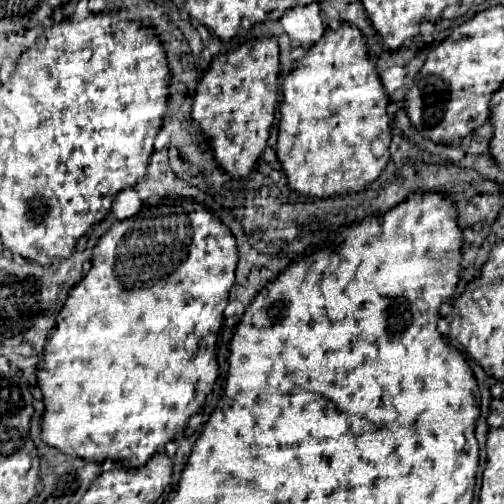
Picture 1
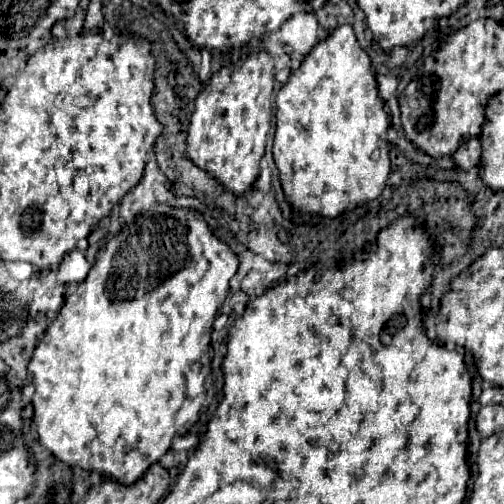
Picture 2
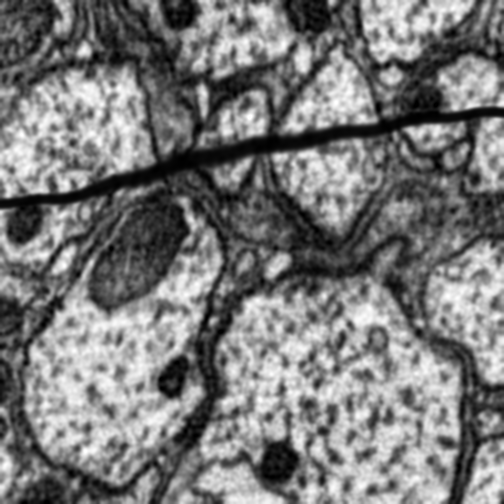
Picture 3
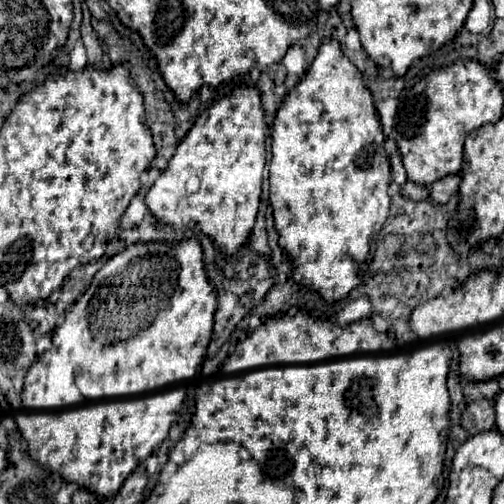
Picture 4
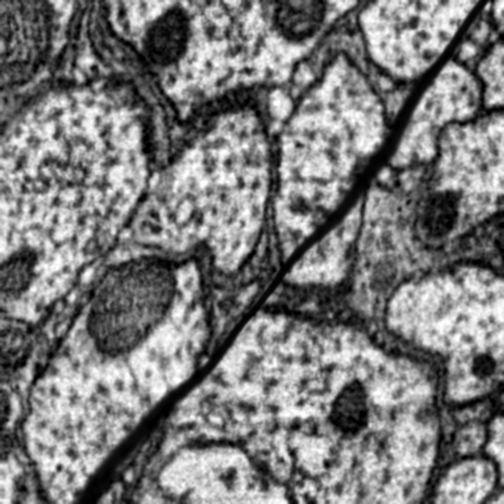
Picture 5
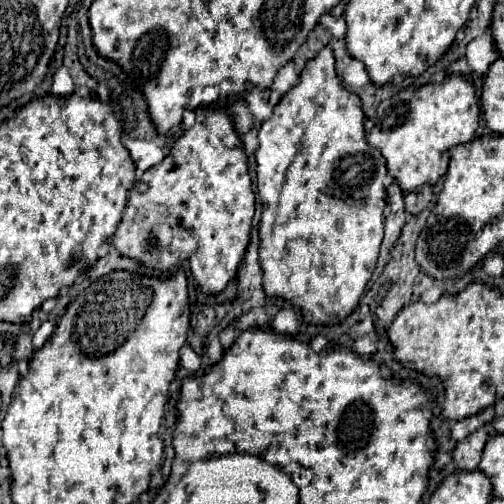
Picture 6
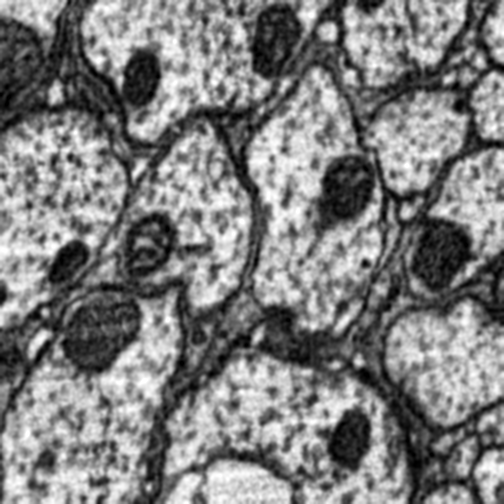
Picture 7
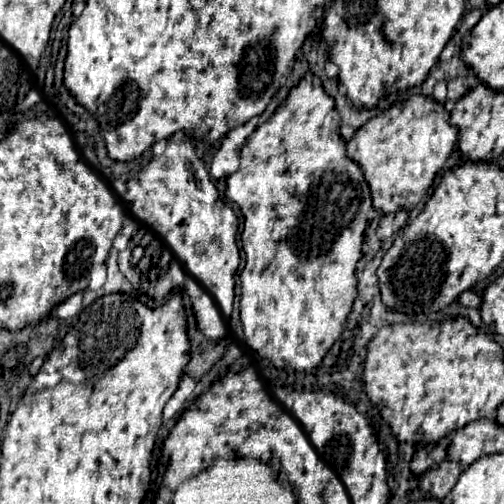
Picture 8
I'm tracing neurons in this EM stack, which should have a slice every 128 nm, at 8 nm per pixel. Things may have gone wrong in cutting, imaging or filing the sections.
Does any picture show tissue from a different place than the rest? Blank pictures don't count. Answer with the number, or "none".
none

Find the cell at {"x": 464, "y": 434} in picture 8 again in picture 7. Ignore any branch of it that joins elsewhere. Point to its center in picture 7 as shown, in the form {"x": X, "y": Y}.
{"x": 503, "y": 425}

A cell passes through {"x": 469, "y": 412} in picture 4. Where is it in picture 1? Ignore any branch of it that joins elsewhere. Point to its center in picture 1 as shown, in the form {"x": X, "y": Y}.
{"x": 503, "y": 411}

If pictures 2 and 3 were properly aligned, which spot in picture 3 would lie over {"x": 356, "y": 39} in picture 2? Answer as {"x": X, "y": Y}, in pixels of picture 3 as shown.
{"x": 357, "y": 55}

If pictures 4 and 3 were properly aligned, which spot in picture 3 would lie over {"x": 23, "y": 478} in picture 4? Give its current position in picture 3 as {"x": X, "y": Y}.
{"x": 26, "y": 486}

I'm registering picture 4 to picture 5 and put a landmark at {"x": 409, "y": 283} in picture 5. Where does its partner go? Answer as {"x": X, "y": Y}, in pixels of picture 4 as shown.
{"x": 426, "y": 311}

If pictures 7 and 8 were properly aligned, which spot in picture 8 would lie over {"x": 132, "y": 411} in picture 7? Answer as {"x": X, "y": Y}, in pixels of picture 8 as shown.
{"x": 144, "y": 404}

